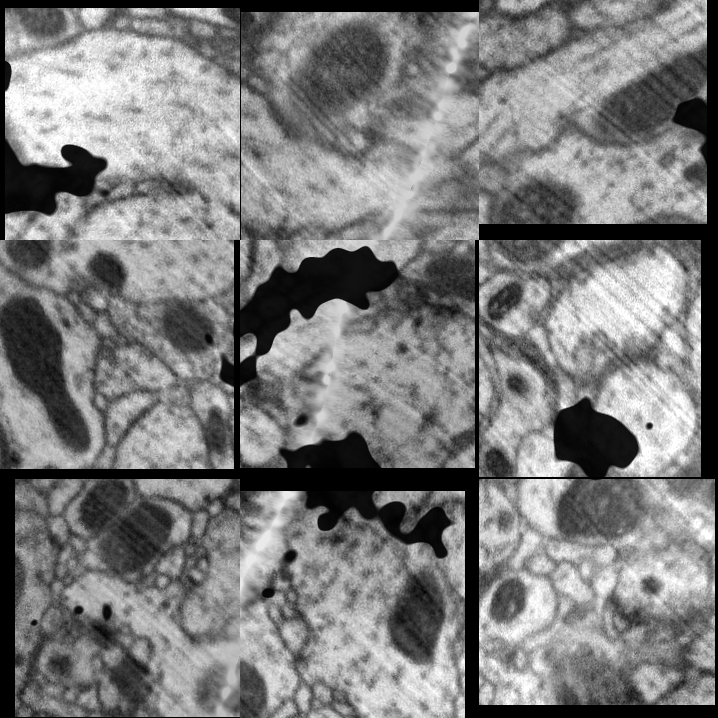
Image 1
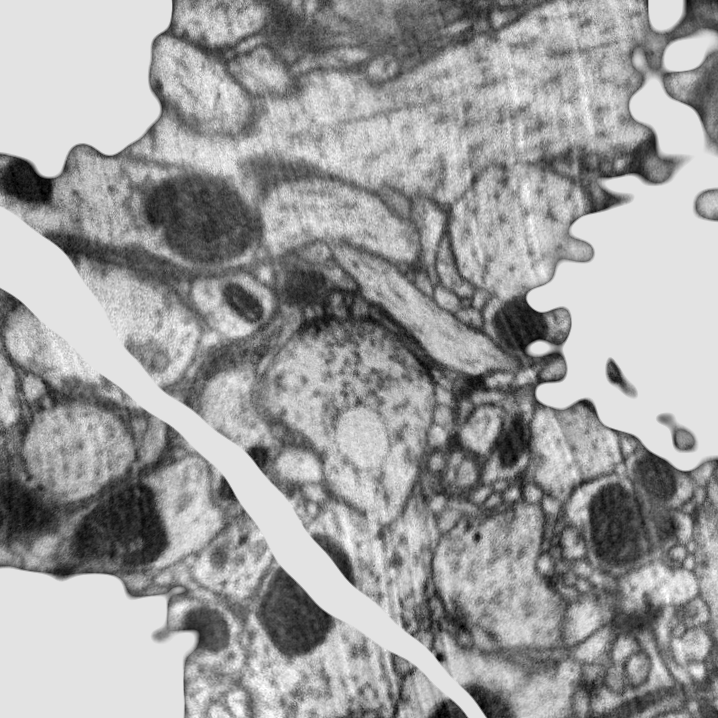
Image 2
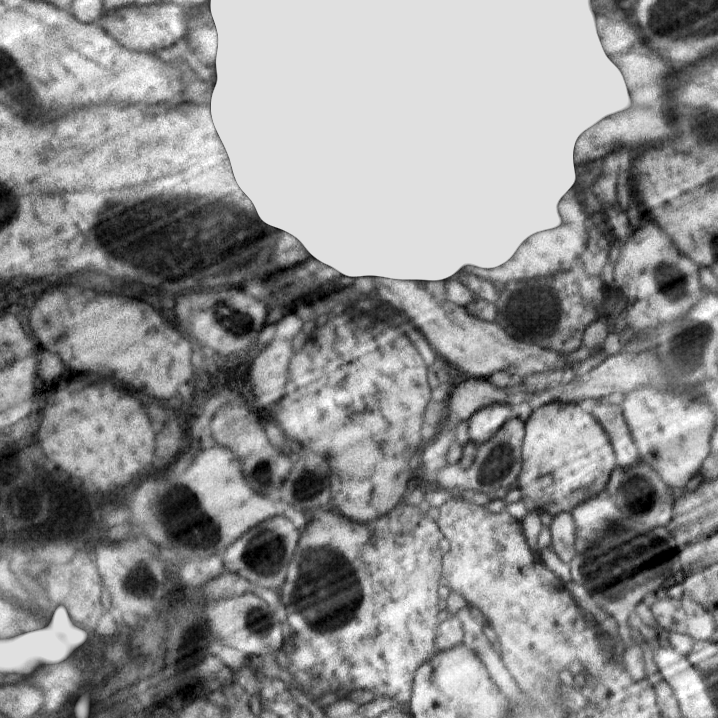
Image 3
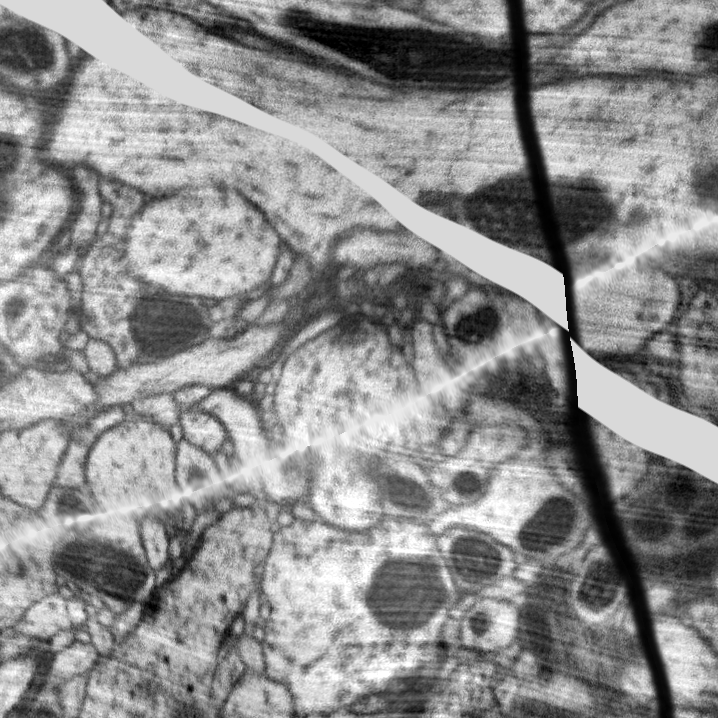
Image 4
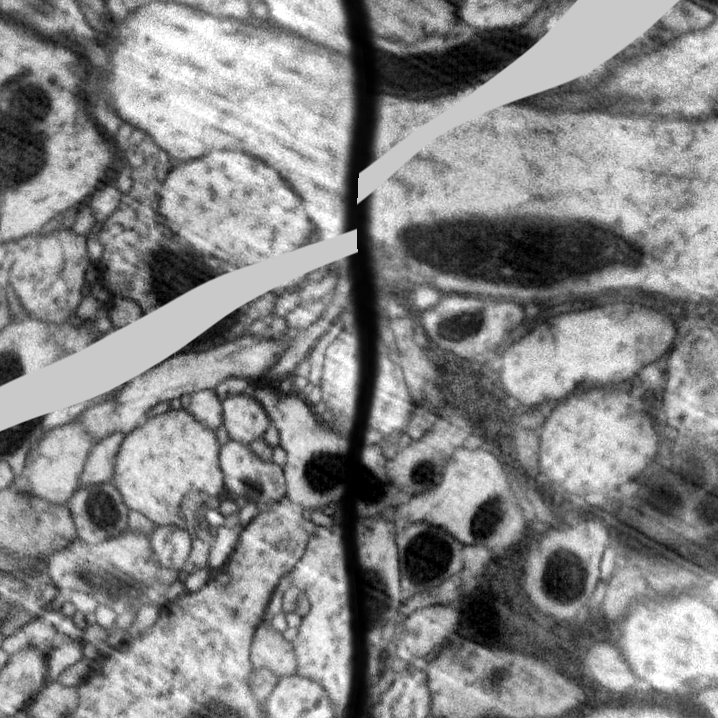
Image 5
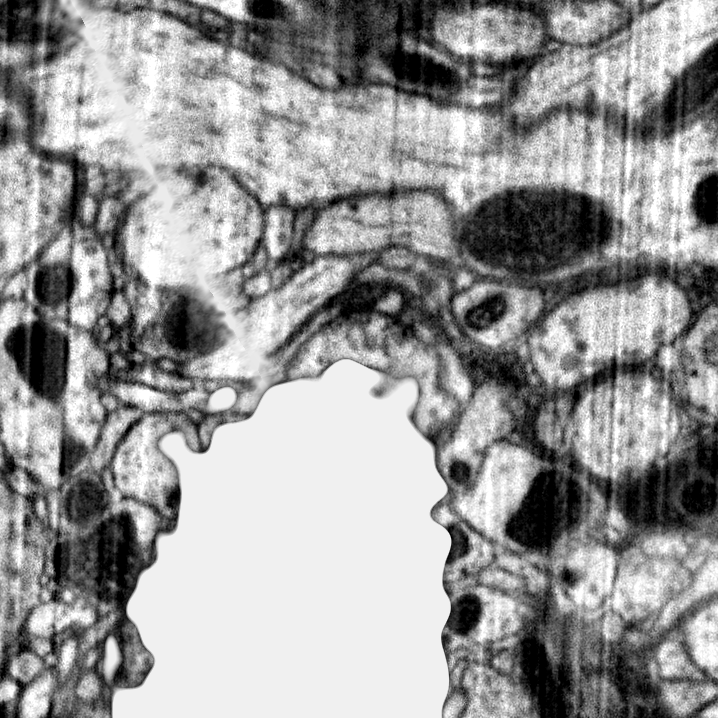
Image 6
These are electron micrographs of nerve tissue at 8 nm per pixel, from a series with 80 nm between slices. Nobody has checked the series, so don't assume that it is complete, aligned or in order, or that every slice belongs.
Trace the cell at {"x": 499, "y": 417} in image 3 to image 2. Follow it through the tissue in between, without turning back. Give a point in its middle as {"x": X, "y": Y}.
{"x": 477, "y": 435}

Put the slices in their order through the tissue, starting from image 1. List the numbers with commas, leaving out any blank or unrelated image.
1, 2, 6, 3, 4, 5

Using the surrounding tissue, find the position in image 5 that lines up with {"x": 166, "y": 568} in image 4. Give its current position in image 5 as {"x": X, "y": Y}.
{"x": 189, "y": 577}

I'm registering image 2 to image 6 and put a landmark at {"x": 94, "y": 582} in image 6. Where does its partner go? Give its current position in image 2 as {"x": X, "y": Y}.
{"x": 642, "y": 554}

